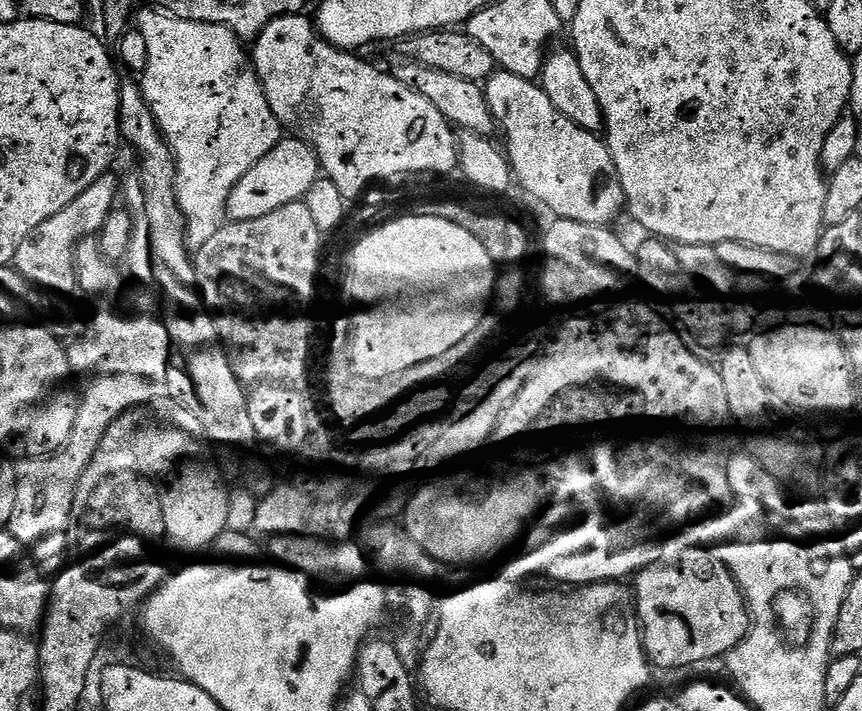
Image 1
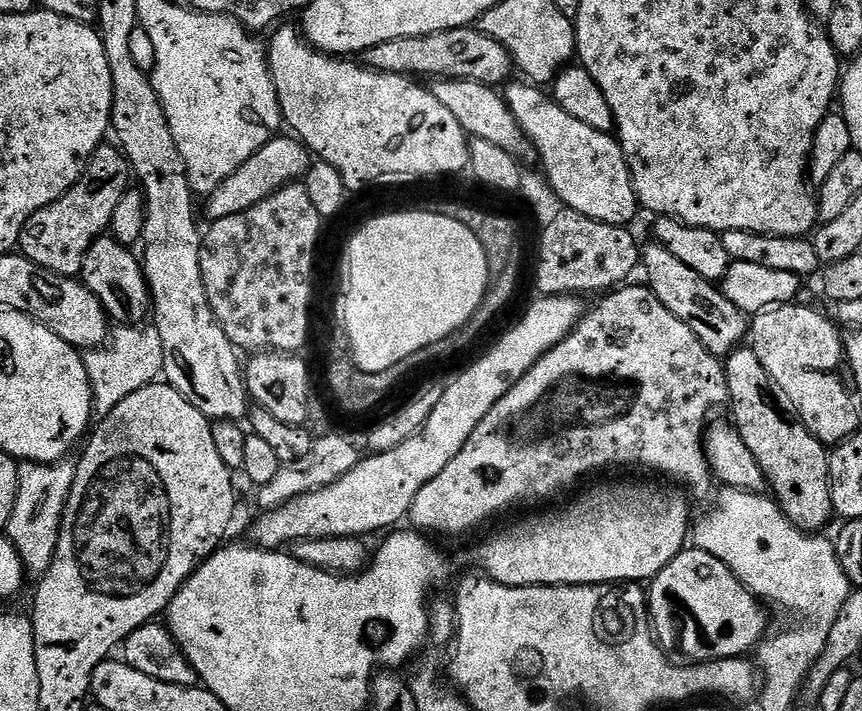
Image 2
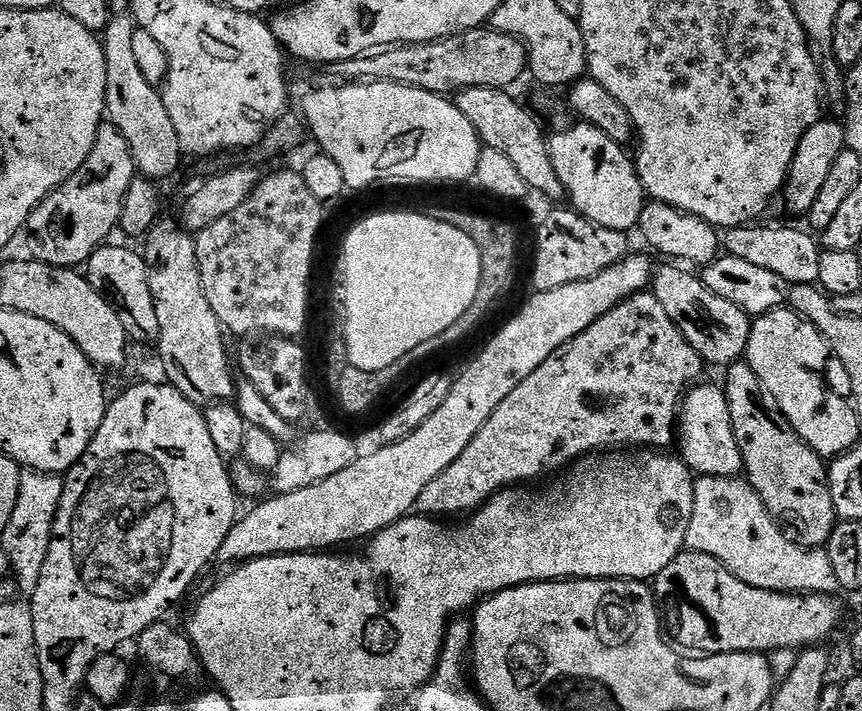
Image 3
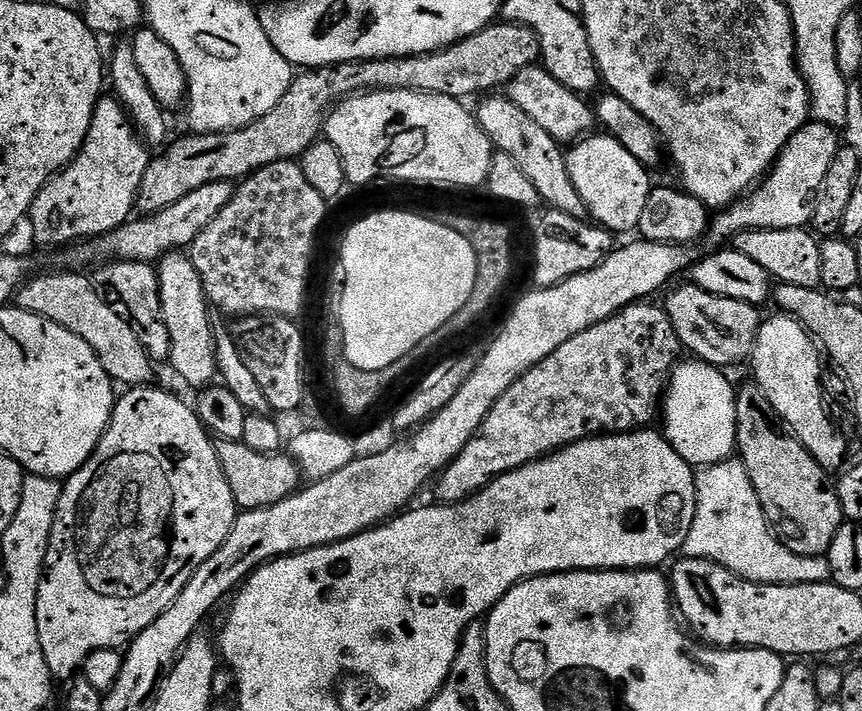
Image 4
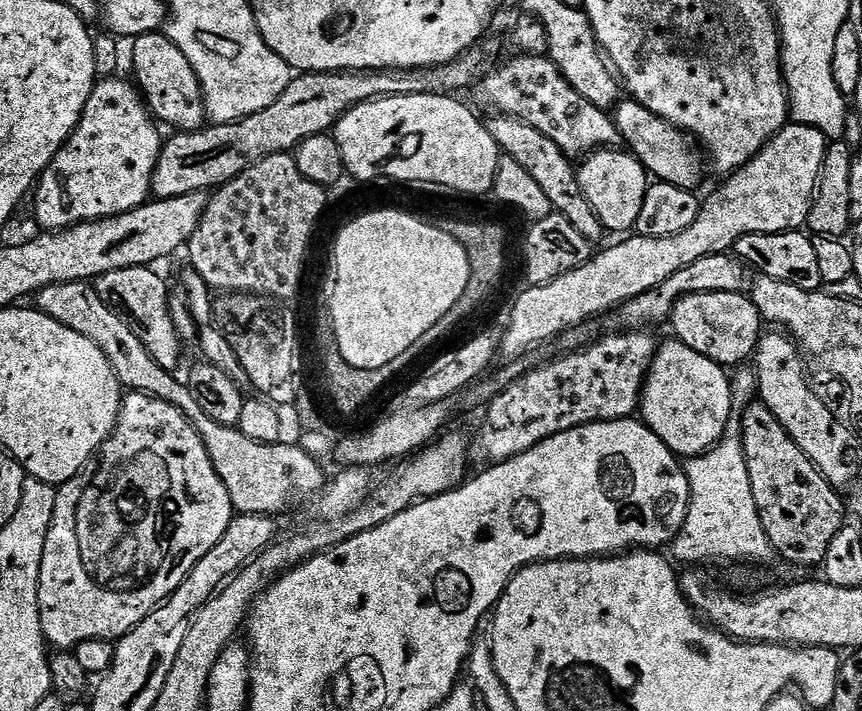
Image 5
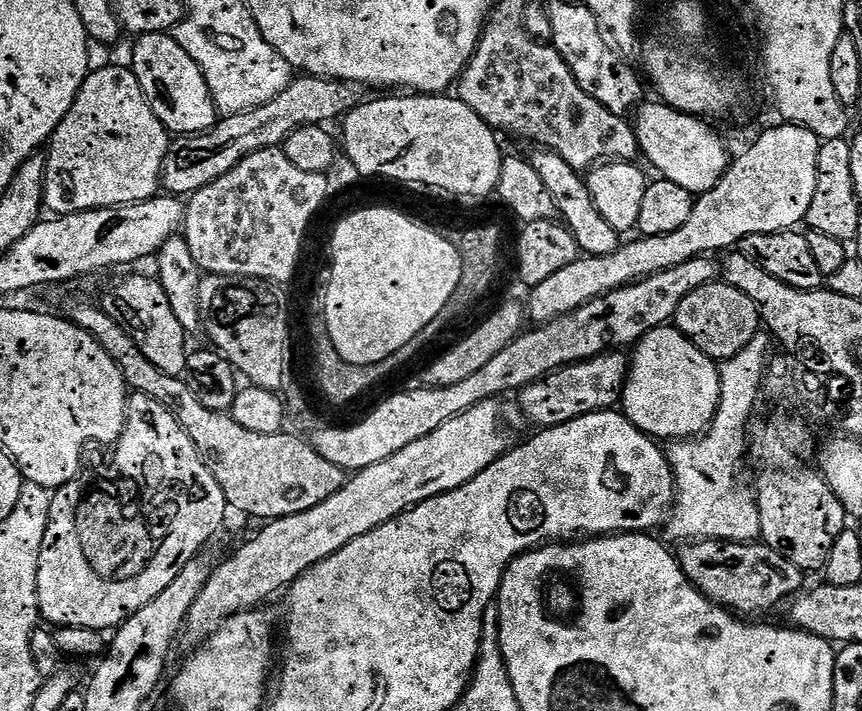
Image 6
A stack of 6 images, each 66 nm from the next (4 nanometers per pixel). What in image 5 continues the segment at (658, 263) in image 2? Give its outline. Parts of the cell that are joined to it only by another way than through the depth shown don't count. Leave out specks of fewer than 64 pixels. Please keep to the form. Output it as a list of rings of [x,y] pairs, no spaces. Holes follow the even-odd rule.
[[[707,292],[690,294],[674,306],[670,325],[675,339],[681,340],[690,350],[698,350],[716,364],[740,366],[756,351],[756,344],[762,335],[760,311],[751,295],[742,292]]]

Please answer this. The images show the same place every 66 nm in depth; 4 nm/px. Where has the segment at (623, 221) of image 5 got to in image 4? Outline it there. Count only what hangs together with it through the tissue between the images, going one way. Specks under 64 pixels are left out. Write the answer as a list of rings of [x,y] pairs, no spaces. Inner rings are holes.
[[[607,134],[596,135],[589,135],[567,149],[570,179],[578,194],[582,194],[589,217],[601,228],[607,228],[613,234],[635,233],[640,227],[642,209],[646,207],[646,198],[650,198],[654,181],[648,177],[646,165],[638,162],[622,142]]]

